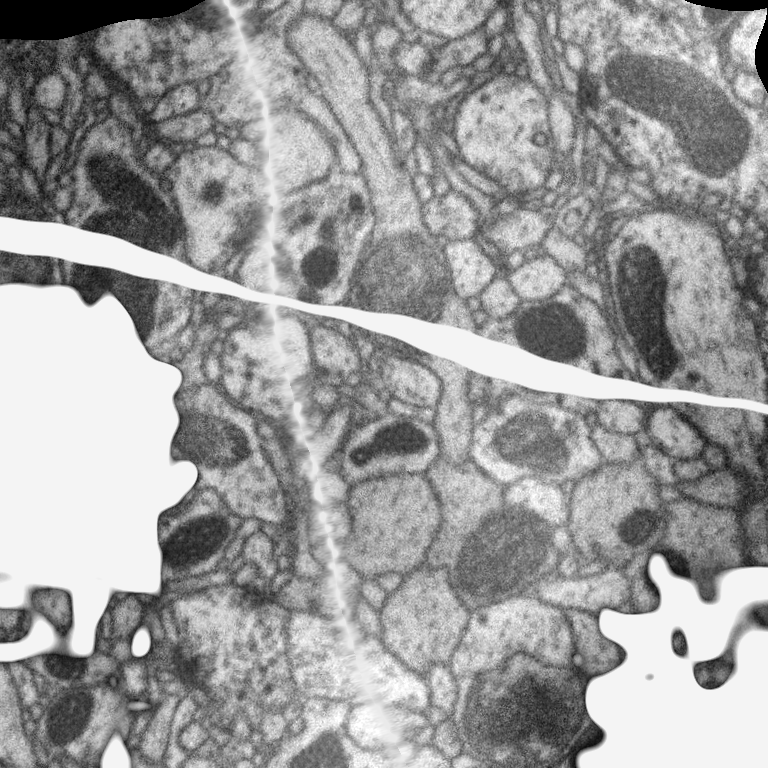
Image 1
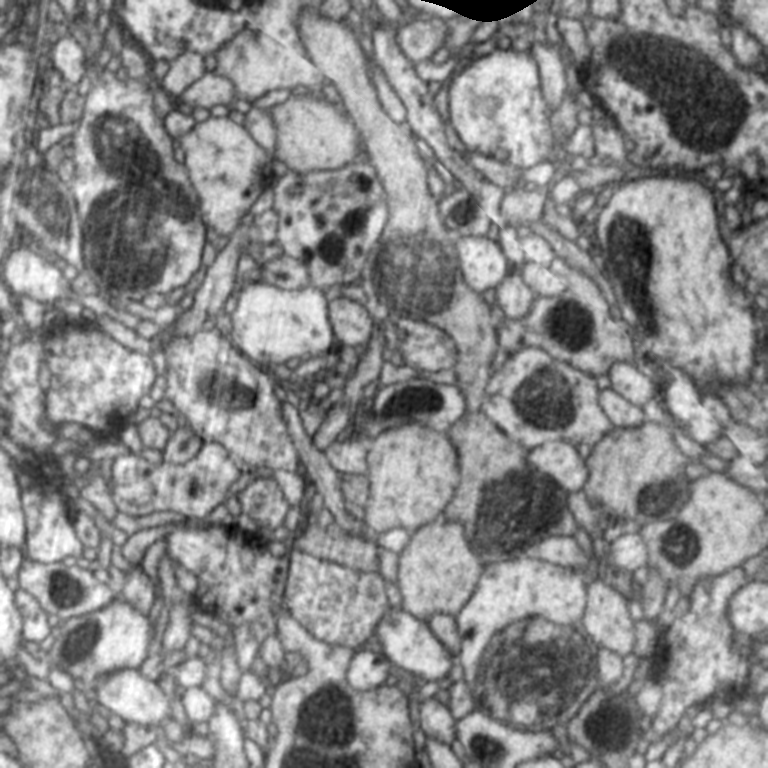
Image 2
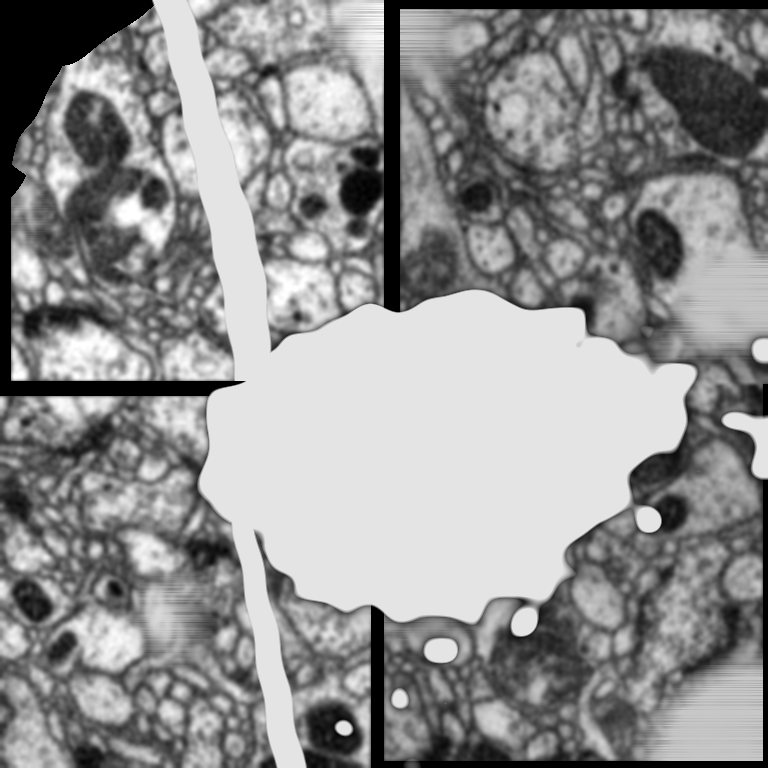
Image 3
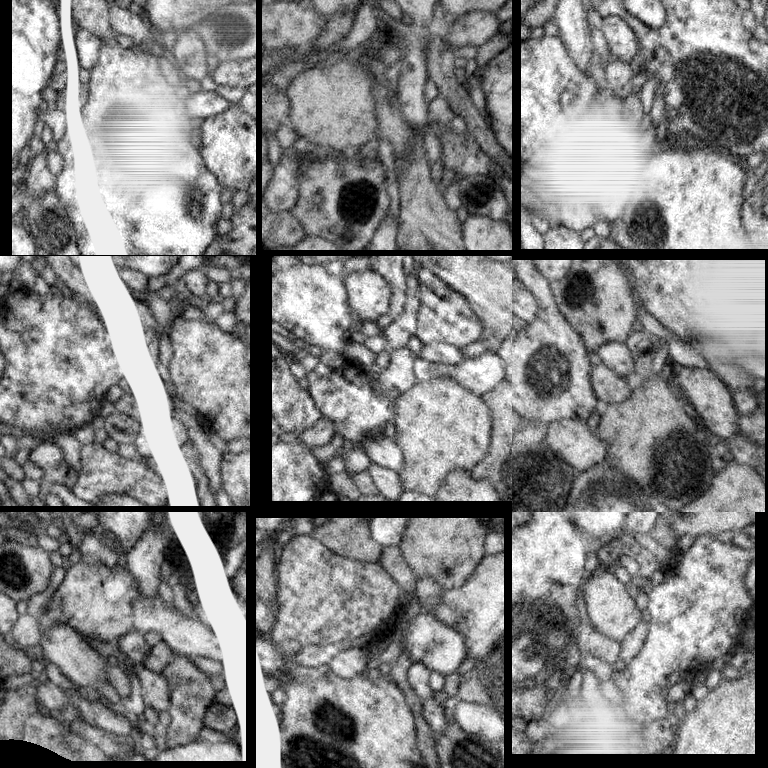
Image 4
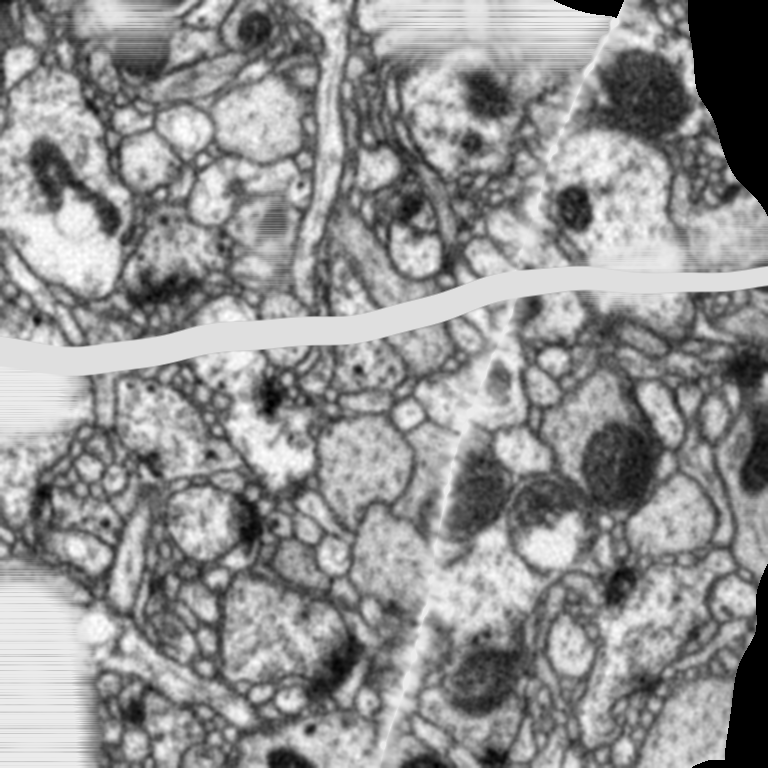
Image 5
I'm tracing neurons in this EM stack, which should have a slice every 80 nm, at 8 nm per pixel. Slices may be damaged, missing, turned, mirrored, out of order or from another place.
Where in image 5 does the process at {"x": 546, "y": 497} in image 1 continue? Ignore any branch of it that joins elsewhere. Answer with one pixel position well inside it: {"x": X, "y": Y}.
{"x": 516, "y": 449}

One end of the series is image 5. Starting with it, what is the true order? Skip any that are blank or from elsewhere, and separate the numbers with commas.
5, 4, 3, 2, 1

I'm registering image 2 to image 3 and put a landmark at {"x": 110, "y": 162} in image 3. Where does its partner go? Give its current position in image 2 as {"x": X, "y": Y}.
{"x": 136, "y": 180}

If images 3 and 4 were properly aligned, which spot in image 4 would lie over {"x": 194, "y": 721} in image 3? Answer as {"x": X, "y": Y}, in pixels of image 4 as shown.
{"x": 179, "y": 695}

